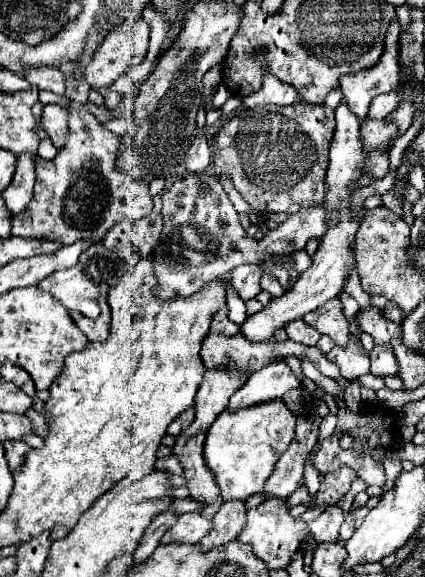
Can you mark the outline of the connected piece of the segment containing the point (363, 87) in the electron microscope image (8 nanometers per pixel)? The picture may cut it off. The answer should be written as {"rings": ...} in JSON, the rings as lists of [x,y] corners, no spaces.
{"rings":[[[395,18],[395,22],[391,22],[391,30],[387,30],[387,46],[383,58],[379,58],[379,66],[363,74],[347,74],[339,82],[343,100],[347,102],[349,110],[357,116],[359,122],[367,118],[371,100],[377,94],[391,92],[401,86],[403,72],[399,64],[399,36],[401,24]]]}

